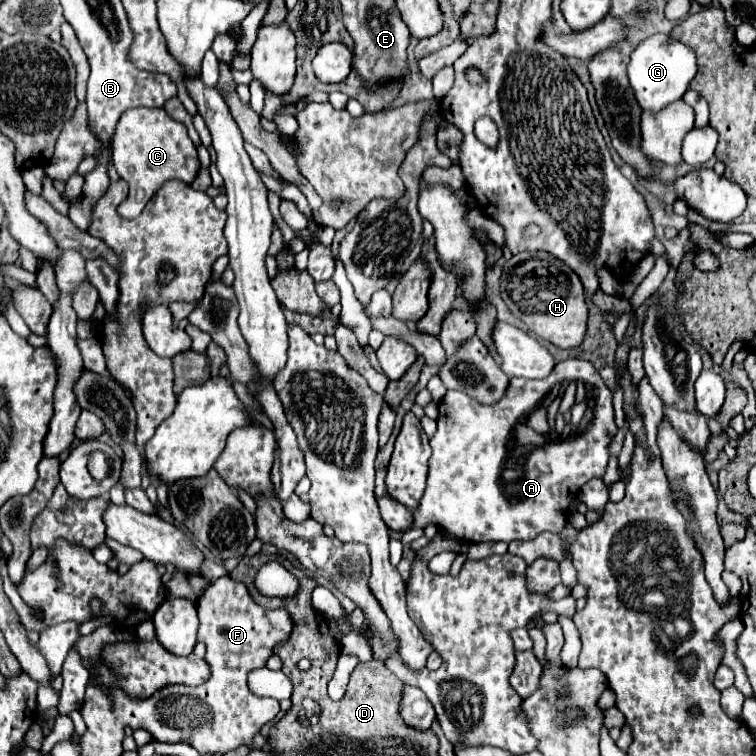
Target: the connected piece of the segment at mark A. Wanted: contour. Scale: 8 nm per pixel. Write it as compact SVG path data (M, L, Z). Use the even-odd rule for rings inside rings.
M568 358L558 362L544 380L518 380L520 378L512 378L504 398L492 406L484 406L458 390L446 392L438 406L438 430L430 438L432 458L428 486L420 506L414 510L414 528L434 524L468 544L510 544L512 540L532 540L540 532L560 534L574 500L574 486L604 476L608 466L608 444L612 442L608 434L616 434L616 424L612 414L612 392L592 362ZM570 382L582 382L586 388L588 424L582 424L574 438L546 442L534 448L528 454L530 458L510 460L514 424L528 422L530 428L541 434L541 422L548 423L547 407L543 405L562 397Z

